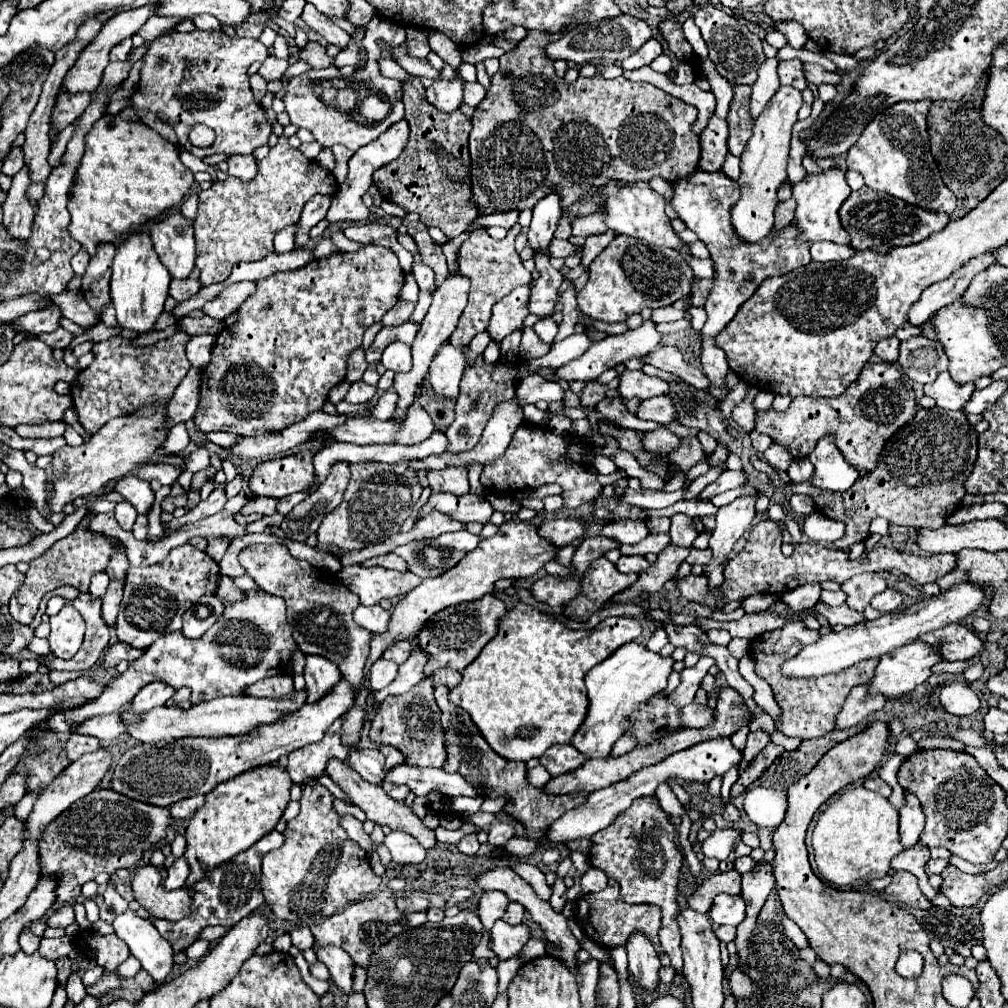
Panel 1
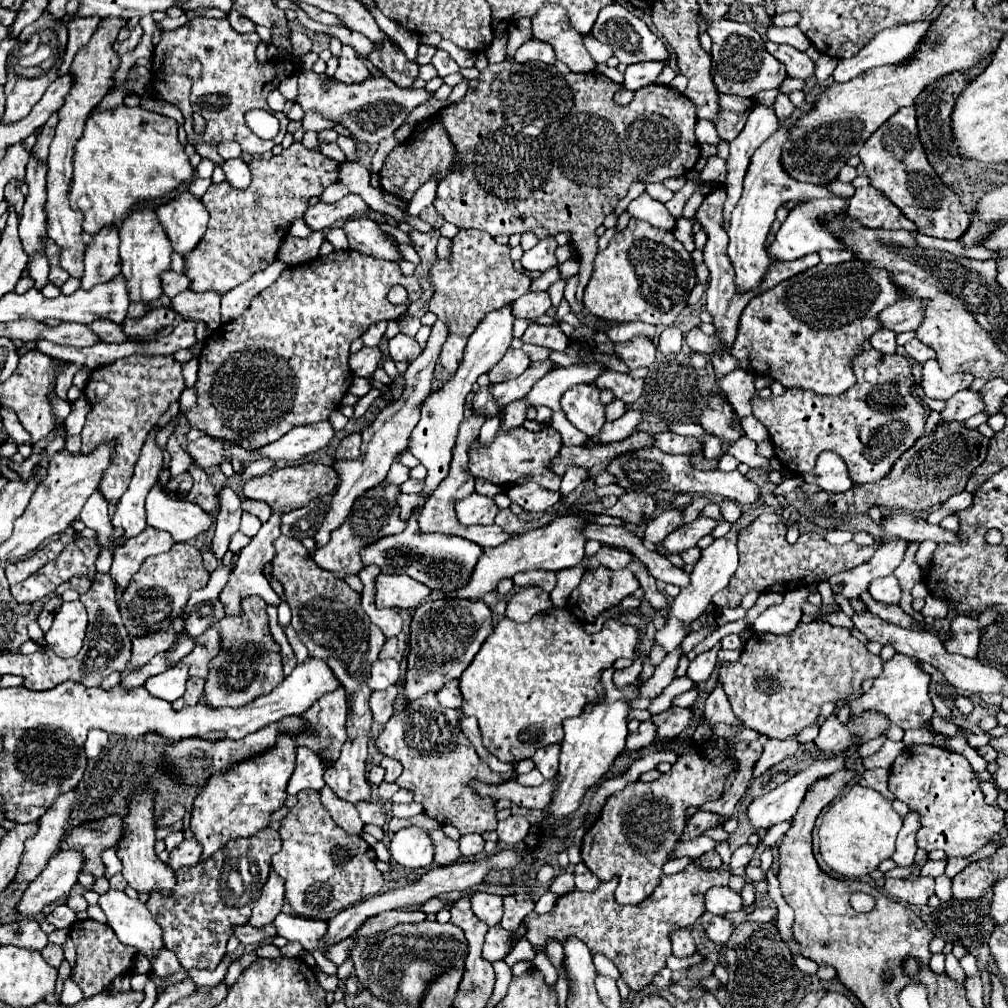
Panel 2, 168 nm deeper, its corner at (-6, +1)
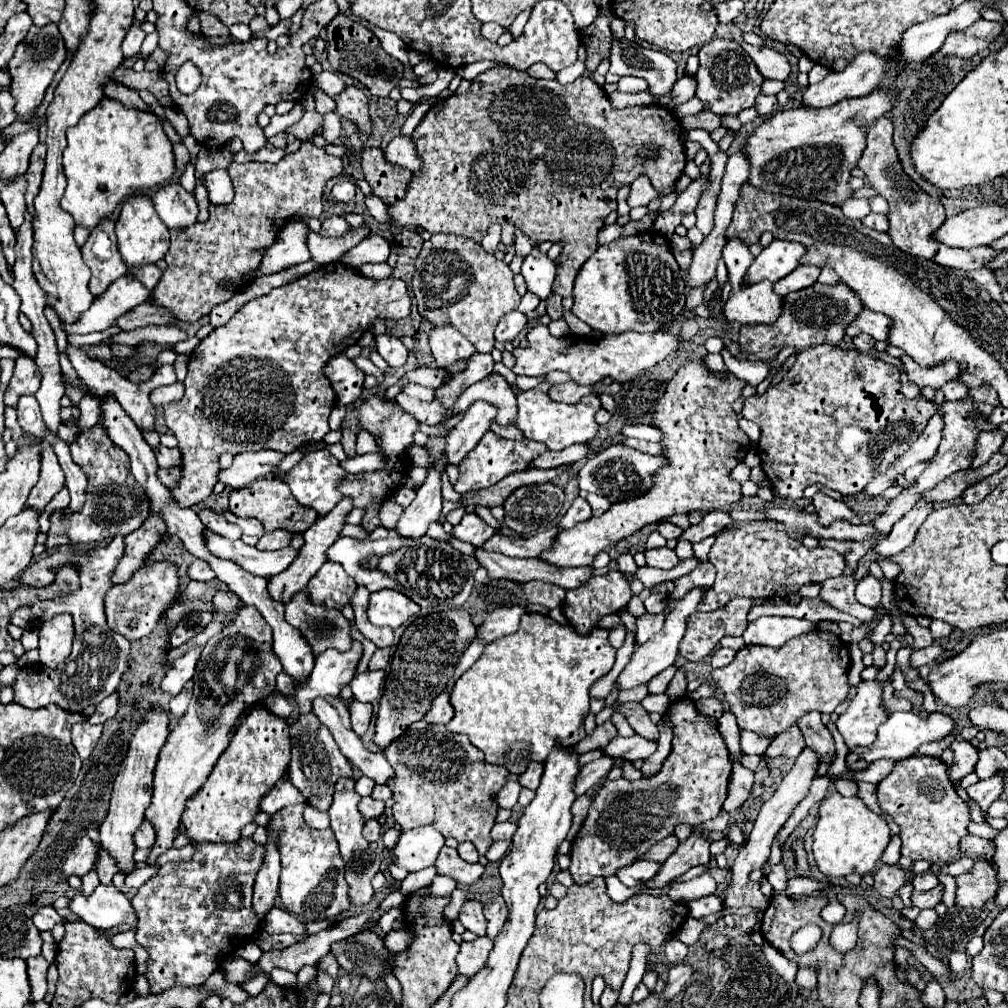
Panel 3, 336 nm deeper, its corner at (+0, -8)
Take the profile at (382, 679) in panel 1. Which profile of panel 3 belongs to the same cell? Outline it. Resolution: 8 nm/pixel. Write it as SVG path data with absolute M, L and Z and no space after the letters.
M364 671L356 679L352 679L352 693L356 701L376 701L386 683L384 671Z

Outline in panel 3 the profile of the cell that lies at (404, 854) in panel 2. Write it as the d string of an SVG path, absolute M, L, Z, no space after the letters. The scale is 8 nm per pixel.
M416 827L404 831L392 851L394 865L406 869L408 873L432 867L442 845L444 837L434 827Z

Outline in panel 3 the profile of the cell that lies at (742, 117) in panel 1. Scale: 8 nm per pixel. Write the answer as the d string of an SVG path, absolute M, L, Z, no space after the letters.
M700 111L696 115L690 115L690 117L682 119L682 129L684 131L696 129L696 127L702 127L706 131L714 131L716 127L722 127L722 117L712 113L712 111Z

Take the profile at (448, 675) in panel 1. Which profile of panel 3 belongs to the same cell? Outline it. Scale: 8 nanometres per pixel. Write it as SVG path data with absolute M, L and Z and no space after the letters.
M442 693L432 701L432 707L424 719L428 723L444 723L446 725L452 719L452 715L454 715L454 707L450 703L450 697L448 697L448 693Z

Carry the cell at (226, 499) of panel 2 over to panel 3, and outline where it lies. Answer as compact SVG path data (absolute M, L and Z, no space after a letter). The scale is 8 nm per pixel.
M196 559L196 561L190 565L188 573L190 573L190 577L196 579L196 581L212 581L212 579L214 579L212 569L210 569L202 559Z

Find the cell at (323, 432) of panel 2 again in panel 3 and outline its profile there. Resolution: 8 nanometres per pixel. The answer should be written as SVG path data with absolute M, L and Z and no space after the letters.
M248 451L248 453L240 453L234 457L232 467L228 469L220 469L218 479L232 487L232 489L240 489L246 487L248 483L260 479L260 477L268 477L272 473L272 469L284 459L286 455L280 455L280 451Z

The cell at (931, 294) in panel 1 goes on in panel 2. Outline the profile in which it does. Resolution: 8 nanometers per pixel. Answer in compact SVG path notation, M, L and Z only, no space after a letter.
M902 298L892 306L884 308L876 318L880 326L886 330L892 330L896 334L910 332L918 328L918 322L922 322L922 306L918 306L918 302L910 302Z

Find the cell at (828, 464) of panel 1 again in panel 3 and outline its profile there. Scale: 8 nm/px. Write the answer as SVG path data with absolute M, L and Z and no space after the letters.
M818 491L814 495L812 503L816 507L816 513L818 513L822 525L830 525L836 519L848 519L850 523L860 523L860 517L856 513L852 513L846 503L840 503L822 491Z

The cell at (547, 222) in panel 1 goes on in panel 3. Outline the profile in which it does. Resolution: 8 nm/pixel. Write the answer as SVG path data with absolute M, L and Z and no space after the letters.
M534 249L522 263L522 275L526 279L528 291L536 293L540 299L546 299L552 293L552 283L556 277L556 267L554 263Z

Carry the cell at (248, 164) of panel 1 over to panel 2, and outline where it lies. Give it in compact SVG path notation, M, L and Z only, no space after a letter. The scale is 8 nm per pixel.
M240 158L226 160L226 162L222 164L222 170L224 170L224 174L226 174L226 182L228 182L232 188L246 190L246 186L250 184L250 170L246 170L246 164L244 164Z

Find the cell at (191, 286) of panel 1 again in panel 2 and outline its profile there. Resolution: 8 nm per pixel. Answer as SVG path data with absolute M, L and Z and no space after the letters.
M164 272L162 274L162 290L166 296L174 296L174 294L180 294L182 290L186 290L190 284L188 284L188 278L184 274L176 274L176 272Z

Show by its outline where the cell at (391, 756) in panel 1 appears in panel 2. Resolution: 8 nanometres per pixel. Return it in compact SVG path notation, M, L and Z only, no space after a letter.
M384 756L384 760L382 760L380 766L386 770L384 782L394 782L400 776L400 772L402 772L402 764L400 762L394 762L392 758L386 758L386 756Z

